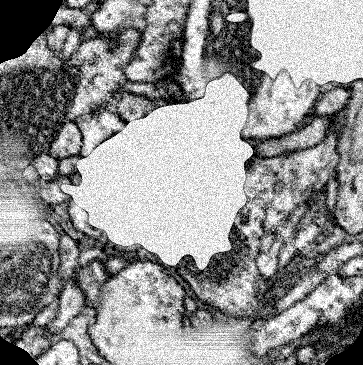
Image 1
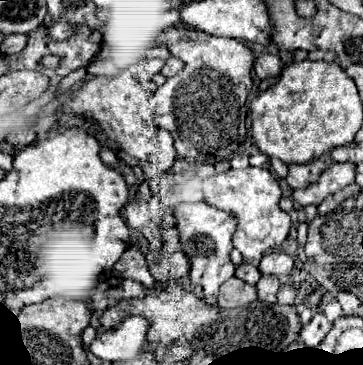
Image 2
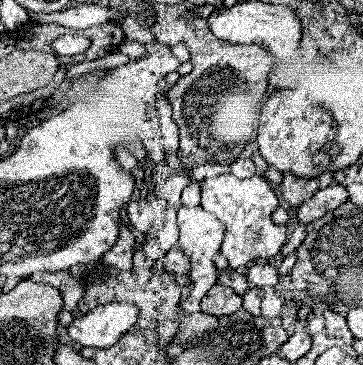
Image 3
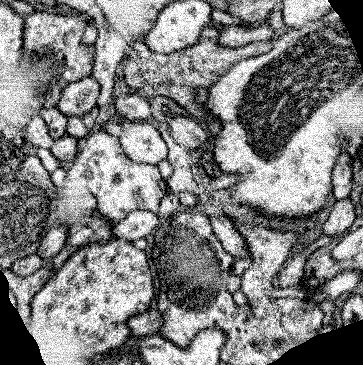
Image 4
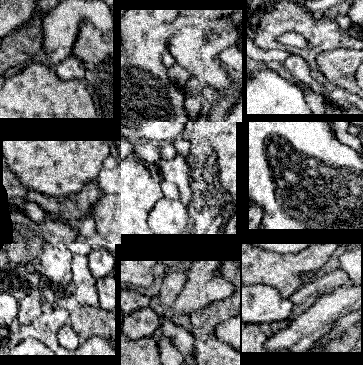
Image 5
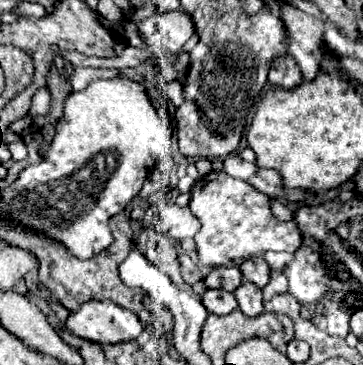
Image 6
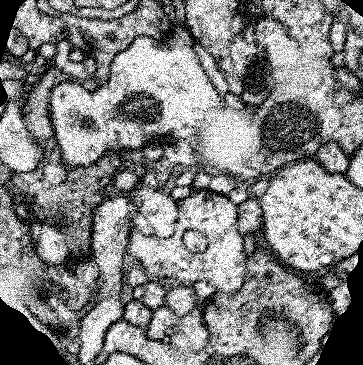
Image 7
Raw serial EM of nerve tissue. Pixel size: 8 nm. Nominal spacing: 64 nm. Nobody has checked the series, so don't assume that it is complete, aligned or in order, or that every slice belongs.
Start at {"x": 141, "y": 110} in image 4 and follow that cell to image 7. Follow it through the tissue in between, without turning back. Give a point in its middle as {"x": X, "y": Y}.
{"x": 137, "y": 277}

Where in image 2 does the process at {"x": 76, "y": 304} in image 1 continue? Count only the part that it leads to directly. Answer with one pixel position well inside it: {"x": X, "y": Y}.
{"x": 338, "y": 176}

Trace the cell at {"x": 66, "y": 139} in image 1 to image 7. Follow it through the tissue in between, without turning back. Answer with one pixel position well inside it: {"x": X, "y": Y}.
{"x": 136, "y": 313}

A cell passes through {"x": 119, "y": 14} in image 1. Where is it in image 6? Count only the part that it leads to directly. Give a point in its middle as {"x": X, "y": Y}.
{"x": 106, "y": 323}

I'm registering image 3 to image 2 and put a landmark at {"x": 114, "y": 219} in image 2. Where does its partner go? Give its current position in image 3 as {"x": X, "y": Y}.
{"x": 110, "y": 210}

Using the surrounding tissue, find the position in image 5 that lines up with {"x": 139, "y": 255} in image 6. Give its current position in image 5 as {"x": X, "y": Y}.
{"x": 219, "y": 274}

